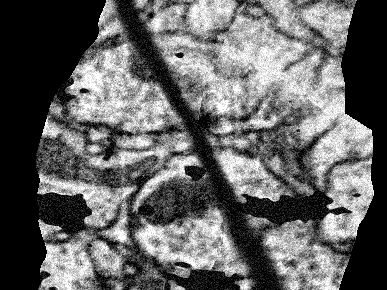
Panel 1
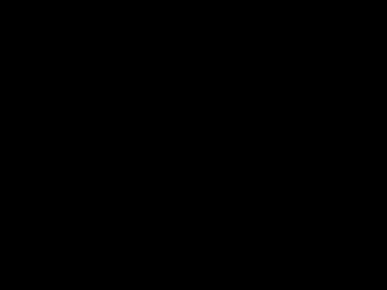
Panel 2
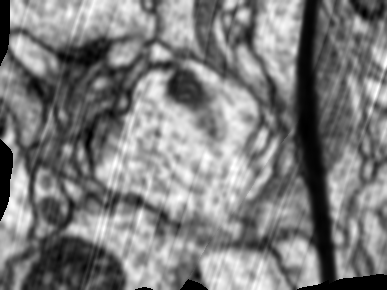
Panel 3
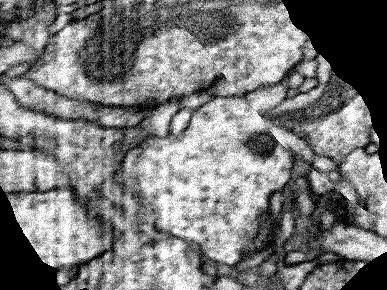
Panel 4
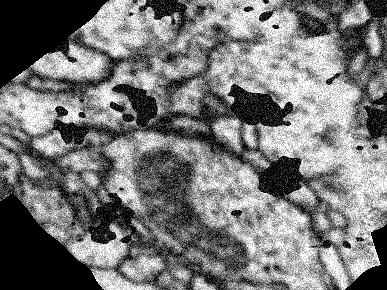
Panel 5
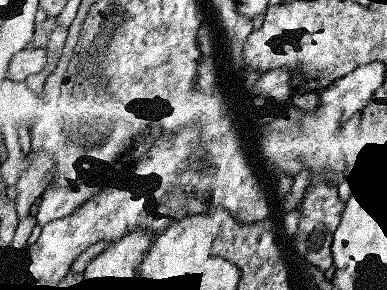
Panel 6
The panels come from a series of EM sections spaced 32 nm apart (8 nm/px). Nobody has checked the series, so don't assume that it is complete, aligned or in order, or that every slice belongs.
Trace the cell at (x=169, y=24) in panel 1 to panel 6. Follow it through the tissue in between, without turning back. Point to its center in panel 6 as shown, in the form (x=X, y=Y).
(x=28, y=62)

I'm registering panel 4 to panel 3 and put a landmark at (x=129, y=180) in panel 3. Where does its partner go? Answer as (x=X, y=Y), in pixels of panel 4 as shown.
(x=210, y=237)

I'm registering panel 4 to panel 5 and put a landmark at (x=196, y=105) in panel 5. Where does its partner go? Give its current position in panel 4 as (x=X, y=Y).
(x=120, y=139)

